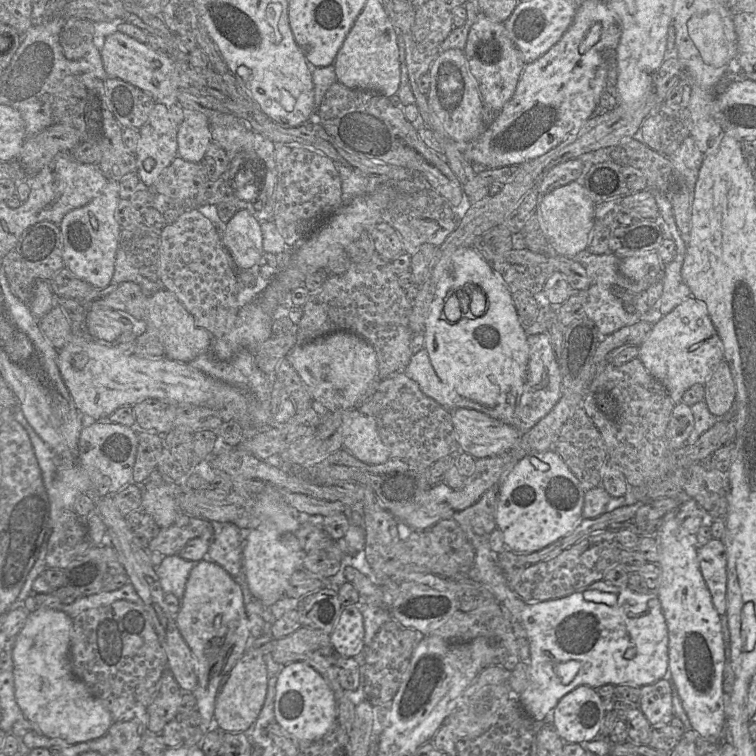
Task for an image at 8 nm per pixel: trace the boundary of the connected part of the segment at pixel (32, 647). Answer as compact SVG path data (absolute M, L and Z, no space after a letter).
M37 608L29 613L12 652L15 697L23 715L50 738L77 744L107 734L114 720L105 705L72 672L69 651L72 618L63 611Z

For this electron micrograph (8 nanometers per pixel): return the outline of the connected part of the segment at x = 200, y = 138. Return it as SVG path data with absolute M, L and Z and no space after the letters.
M184 109L184 119L177 129L178 156L200 163L212 142L208 117L199 111Z

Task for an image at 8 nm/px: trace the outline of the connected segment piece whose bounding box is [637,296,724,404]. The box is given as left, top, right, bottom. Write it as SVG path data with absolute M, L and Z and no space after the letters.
M690 296L663 316L639 345L637 358L666 389L672 402L682 402L684 392L693 385L704 385L715 367L724 360L723 348L706 305Z

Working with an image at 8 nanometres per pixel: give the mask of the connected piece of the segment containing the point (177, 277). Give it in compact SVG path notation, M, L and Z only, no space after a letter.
M198 208L183 210L175 223L162 229L160 251L159 276L164 289L174 293L212 337L223 337L234 325L240 309L239 281L216 226Z

